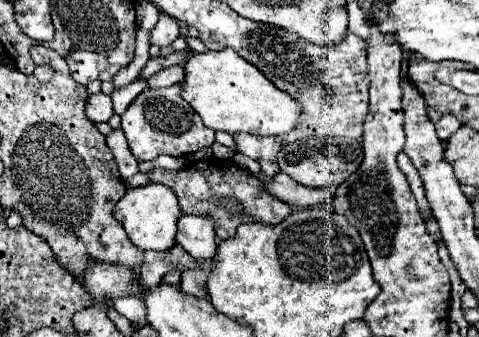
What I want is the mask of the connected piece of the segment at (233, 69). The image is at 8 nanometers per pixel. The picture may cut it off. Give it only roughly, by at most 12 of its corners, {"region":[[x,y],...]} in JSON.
{"region":[[232,48],[194,54],[182,100],[212,130],[286,134],[300,106]]}

